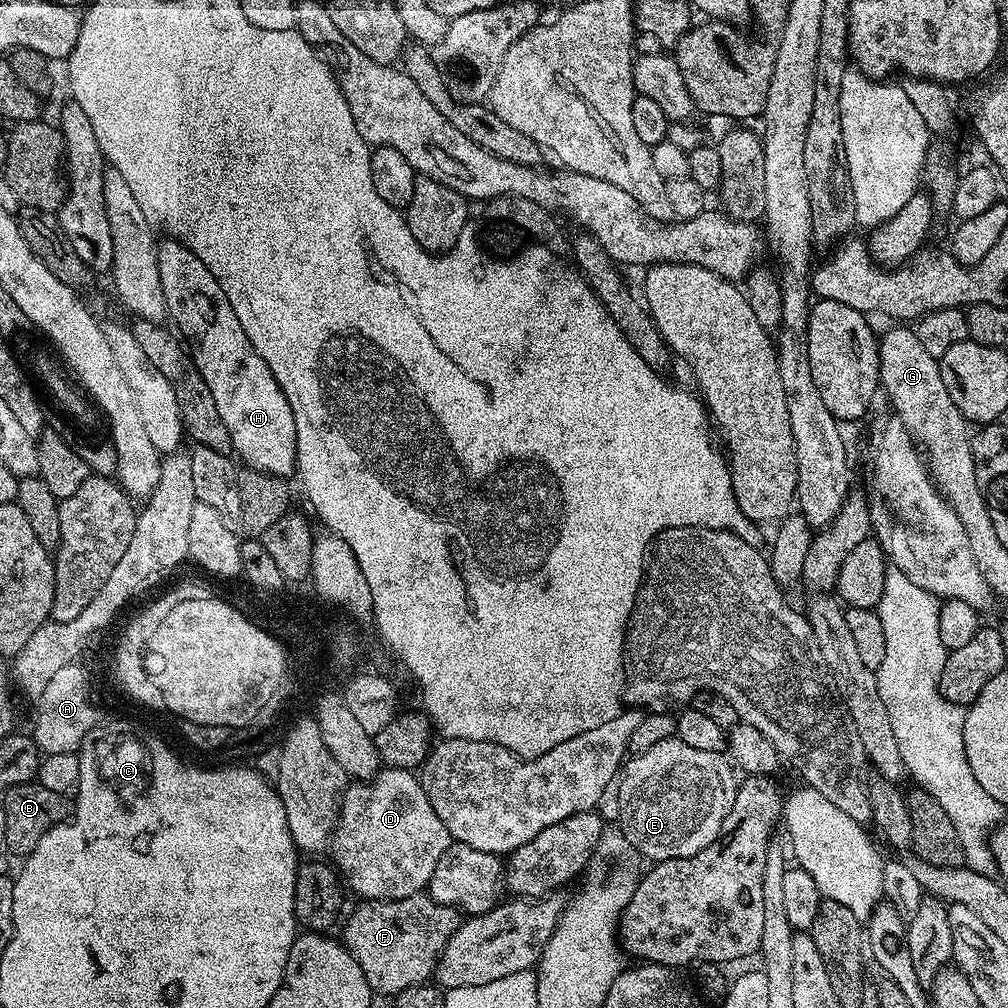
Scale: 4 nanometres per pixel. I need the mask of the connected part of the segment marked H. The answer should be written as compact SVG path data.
M175 238L161 239L156 257L162 290L166 294L168 316L173 320L171 323L178 329L179 335L190 345L192 360L198 366L202 378L206 378L206 386L210 386L210 394L218 406L222 423L226 430L230 430L232 452L236 456L240 455L249 468L257 468L275 476L291 477L291 472L293 475L297 471L294 410L290 410L290 402L286 402L286 394L272 377L270 366L266 366L258 350L254 350L246 338L246 330L242 330L242 322L238 322L238 314L234 314L234 306L230 306L226 294L222 294L222 286L218 286L214 274L210 274L202 258L198 258Z

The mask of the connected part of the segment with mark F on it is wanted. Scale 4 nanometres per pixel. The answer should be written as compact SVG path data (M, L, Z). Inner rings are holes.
M416 892L413 896L397 900L364 900L349 914L342 943L352 951L352 957L362 966L362 974L373 993L380 995L381 992L387 998L392 998L396 993L406 990L406 986L433 979L438 958L453 934L460 929L461 923L462 916L457 909L438 902L424 892Z

